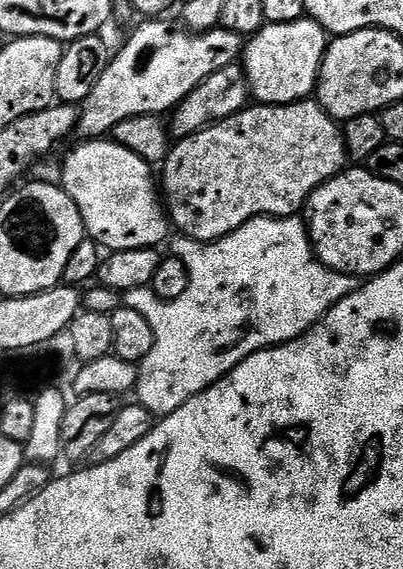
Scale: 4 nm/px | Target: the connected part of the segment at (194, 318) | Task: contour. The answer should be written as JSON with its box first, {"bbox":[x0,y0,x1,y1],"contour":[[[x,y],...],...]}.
{"bbox":[124,216,356,418],"contour":[[[257,216],[255,220],[250,220],[234,232],[209,242],[192,240],[189,236],[178,234],[169,241],[168,248],[170,248],[169,251],[173,255],[177,256],[180,262],[184,262],[184,266],[188,270],[190,275],[188,290],[184,290],[184,294],[180,294],[180,298],[167,301],[160,299],[151,287],[132,290],[125,293],[124,296],[125,307],[144,314],[144,318],[148,318],[148,326],[152,326],[154,331],[152,351],[148,353],[148,358],[144,358],[142,363],[138,365],[136,400],[137,403],[143,404],[155,418],[161,418],[172,414],[176,410],[180,410],[180,406],[184,406],[184,402],[188,402],[188,398],[208,390],[208,386],[215,384],[221,376],[227,376],[237,364],[244,362],[252,354],[263,352],[265,348],[275,348],[278,344],[286,344],[290,340],[300,338],[312,326],[319,324],[345,296],[351,296],[356,287],[355,277],[345,276],[343,272],[336,272],[333,268],[324,266],[318,261],[318,257],[314,255],[314,246],[310,243],[310,234],[306,227],[306,221],[298,216],[284,216],[281,218],[277,216]]]}

